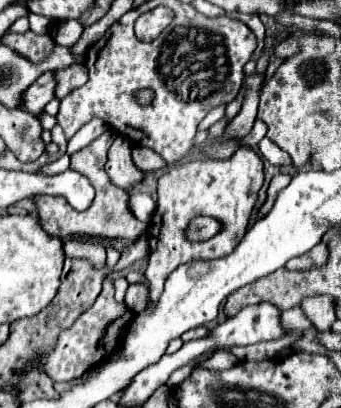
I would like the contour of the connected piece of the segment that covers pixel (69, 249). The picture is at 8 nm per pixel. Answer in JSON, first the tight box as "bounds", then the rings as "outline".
{"bounds":[64,240,106,268],"outline":[[[68,240],[64,244],[64,254],[72,258],[84,258],[98,268],[106,266],[106,250],[100,244],[94,244],[90,240]]]}

